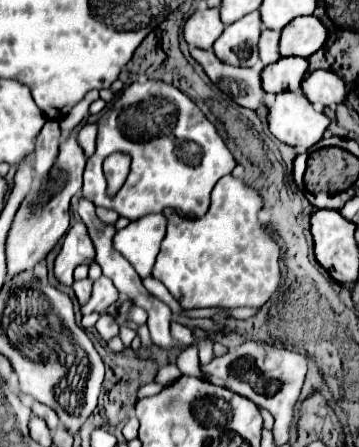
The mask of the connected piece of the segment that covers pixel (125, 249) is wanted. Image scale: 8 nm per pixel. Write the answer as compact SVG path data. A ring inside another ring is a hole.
M161 213L145 215L137 221L131 221L113 237L113 247L133 265L141 279L151 275L159 245L165 237L165 225L167 221Z

